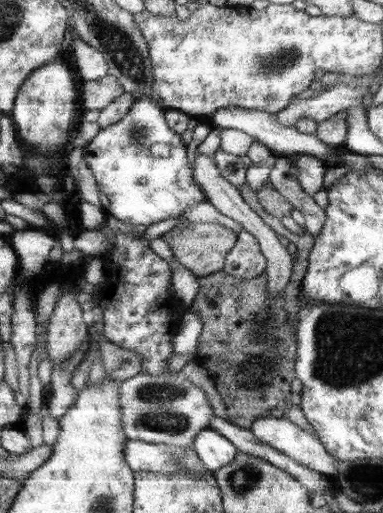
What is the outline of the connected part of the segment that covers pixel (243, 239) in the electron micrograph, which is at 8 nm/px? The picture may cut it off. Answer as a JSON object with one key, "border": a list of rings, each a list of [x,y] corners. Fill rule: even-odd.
{"border":[[[245,230],[237,235],[237,246],[226,255],[225,273],[246,280],[265,273],[266,258],[261,253],[258,241]]]}

